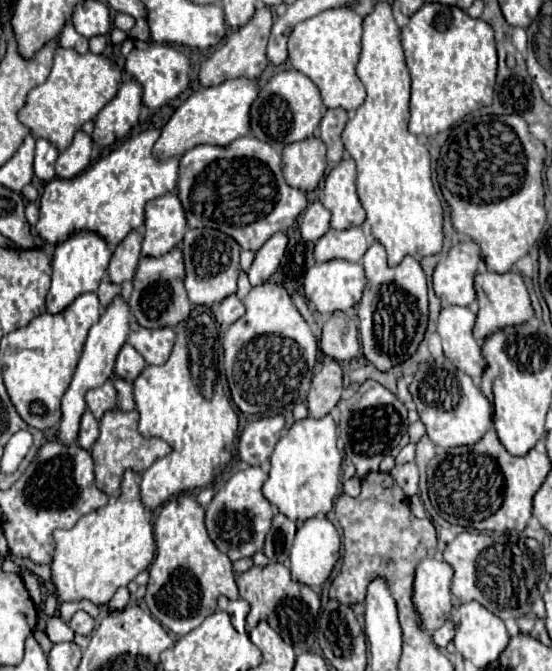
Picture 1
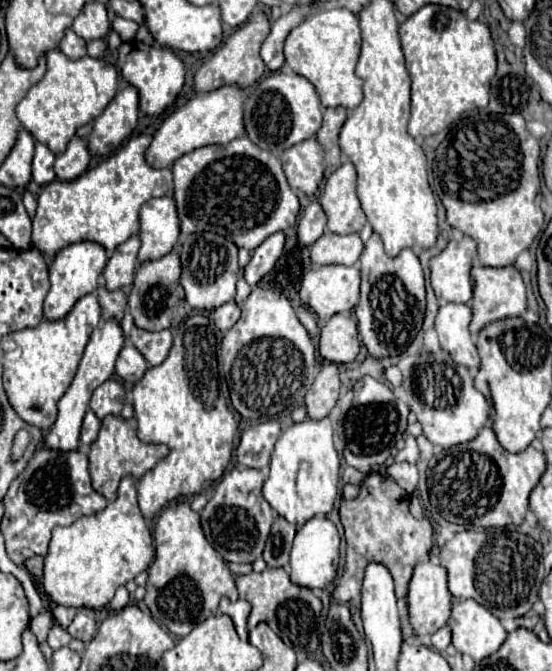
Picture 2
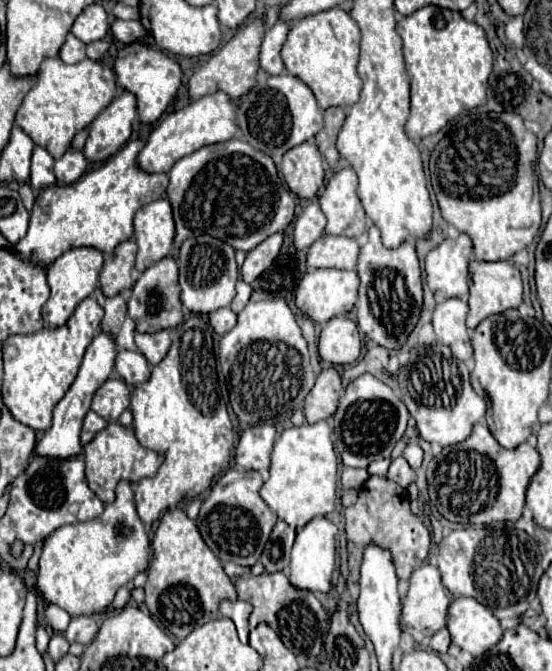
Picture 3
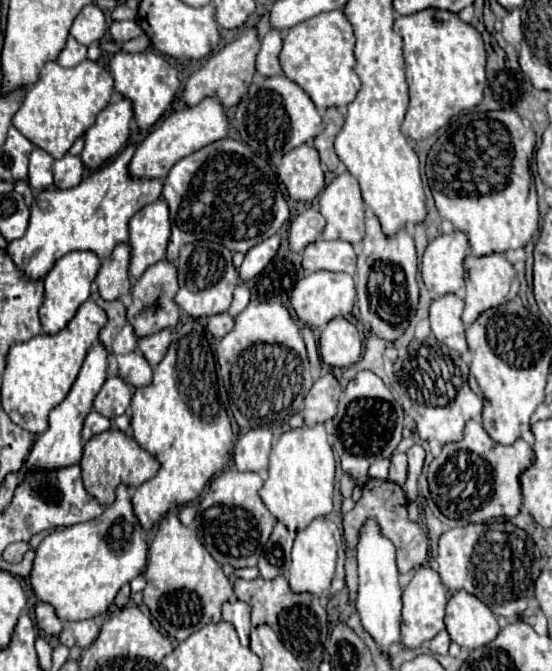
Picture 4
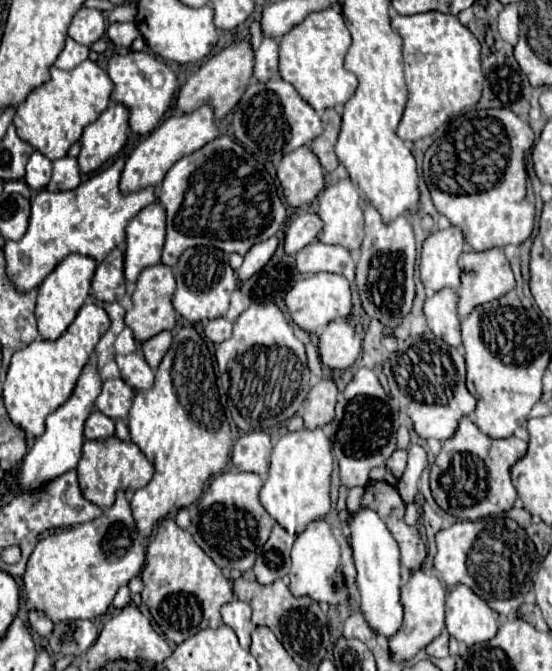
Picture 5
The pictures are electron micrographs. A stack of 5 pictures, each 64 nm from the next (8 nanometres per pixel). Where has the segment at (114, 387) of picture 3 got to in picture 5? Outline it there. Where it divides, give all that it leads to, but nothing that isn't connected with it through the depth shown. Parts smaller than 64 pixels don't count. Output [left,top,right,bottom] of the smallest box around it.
[96,378,134,420]

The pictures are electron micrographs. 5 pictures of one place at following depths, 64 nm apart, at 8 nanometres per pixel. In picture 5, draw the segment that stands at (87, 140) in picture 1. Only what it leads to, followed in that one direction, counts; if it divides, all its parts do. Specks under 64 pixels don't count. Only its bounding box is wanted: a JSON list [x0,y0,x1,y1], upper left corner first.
[48,156,80,192]

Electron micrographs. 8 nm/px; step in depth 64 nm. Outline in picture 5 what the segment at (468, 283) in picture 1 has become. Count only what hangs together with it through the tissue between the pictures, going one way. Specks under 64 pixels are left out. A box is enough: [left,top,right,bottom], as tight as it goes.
[420,226,464,292]

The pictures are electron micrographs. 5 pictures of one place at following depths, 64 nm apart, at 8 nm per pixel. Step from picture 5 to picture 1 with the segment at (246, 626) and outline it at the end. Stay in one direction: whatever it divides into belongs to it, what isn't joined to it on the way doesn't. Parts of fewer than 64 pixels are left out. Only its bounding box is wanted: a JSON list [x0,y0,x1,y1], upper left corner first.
[218,596,250,632]

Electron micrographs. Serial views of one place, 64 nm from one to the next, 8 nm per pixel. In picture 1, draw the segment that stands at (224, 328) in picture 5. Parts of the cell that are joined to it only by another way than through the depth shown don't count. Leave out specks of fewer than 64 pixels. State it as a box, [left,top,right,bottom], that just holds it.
[212,296,244,328]

